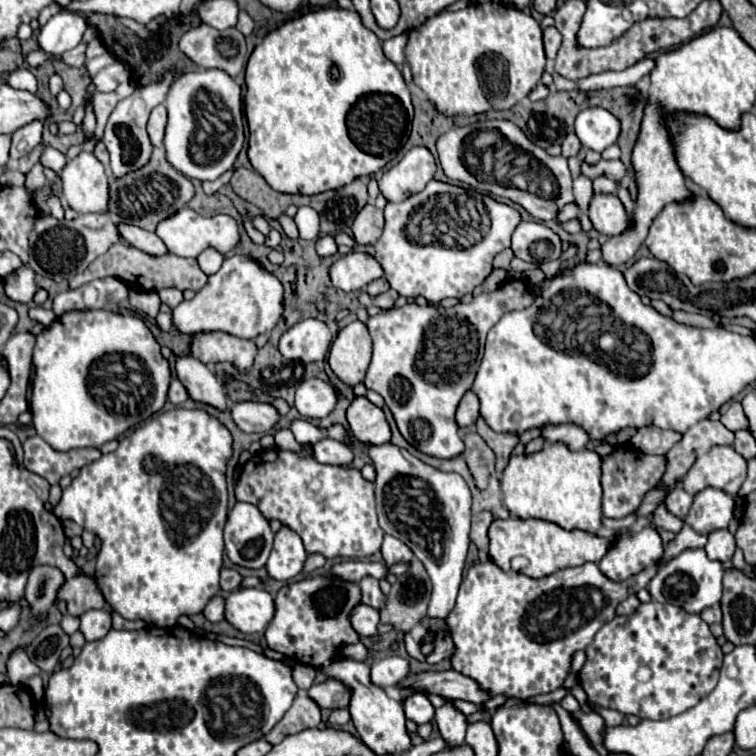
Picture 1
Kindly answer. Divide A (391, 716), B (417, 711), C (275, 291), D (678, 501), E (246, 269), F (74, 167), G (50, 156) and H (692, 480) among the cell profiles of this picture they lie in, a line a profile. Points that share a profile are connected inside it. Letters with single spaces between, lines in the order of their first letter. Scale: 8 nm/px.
A
B
C E
D
F
G
H

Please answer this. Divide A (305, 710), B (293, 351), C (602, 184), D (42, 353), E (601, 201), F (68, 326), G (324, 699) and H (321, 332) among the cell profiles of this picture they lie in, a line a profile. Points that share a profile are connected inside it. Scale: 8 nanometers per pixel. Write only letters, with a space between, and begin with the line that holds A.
A
B H
C
D F
E
G

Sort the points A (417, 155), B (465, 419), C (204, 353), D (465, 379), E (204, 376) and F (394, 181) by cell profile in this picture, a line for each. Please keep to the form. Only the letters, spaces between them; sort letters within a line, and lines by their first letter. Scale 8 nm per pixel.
A F
B
C
D
E

